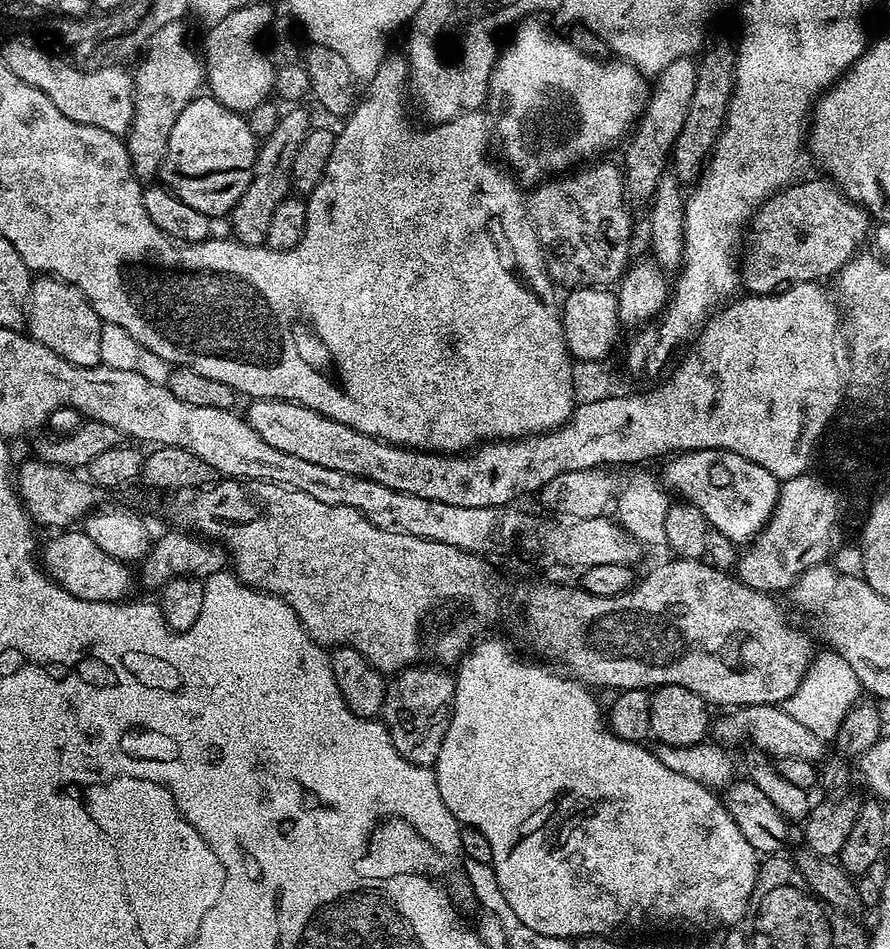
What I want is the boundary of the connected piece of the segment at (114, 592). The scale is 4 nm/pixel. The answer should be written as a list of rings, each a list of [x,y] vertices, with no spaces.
[[[64,530],[48,545],[42,548],[42,567],[56,583],[60,584],[70,594],[90,602],[120,602],[134,588],[134,576],[128,573],[129,565],[125,561],[106,554],[83,530]]]

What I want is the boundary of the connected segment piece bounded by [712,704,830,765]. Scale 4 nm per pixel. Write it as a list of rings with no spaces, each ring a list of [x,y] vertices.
[[[763,704],[735,709],[724,714],[717,723],[713,723],[712,732],[715,739],[724,746],[733,746],[738,740],[750,738],[749,743],[761,751],[767,752],[769,757],[780,760],[782,758],[803,758],[804,761],[819,765],[829,755],[829,745],[814,730],[806,730],[802,722],[790,718],[787,709],[779,705]]]

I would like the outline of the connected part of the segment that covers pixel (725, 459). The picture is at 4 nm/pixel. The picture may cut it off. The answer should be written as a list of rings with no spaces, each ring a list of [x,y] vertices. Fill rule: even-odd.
[[[717,448],[693,449],[677,453],[666,463],[663,483],[671,491],[676,490],[685,503],[698,506],[709,527],[739,546],[751,543],[772,516],[780,482],[765,467],[750,462],[737,452]]]

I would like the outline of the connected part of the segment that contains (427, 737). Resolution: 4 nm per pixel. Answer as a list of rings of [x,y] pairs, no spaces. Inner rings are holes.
[[[417,664],[391,677],[384,699],[382,719],[388,727],[390,742],[408,762],[423,768],[435,765],[438,750],[442,750],[442,738],[446,738],[455,697],[456,682],[453,673],[444,666]]]

